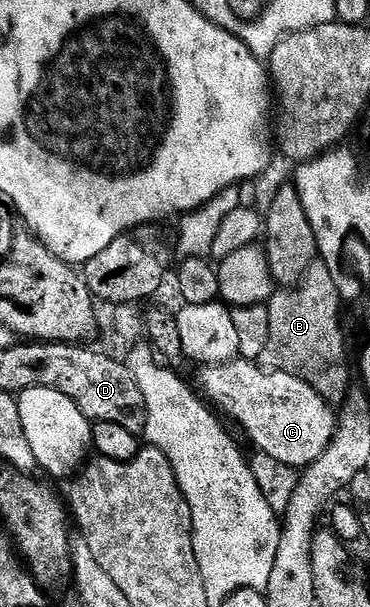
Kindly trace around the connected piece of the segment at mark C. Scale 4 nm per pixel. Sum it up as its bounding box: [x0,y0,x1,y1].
[197,357,335,469]

